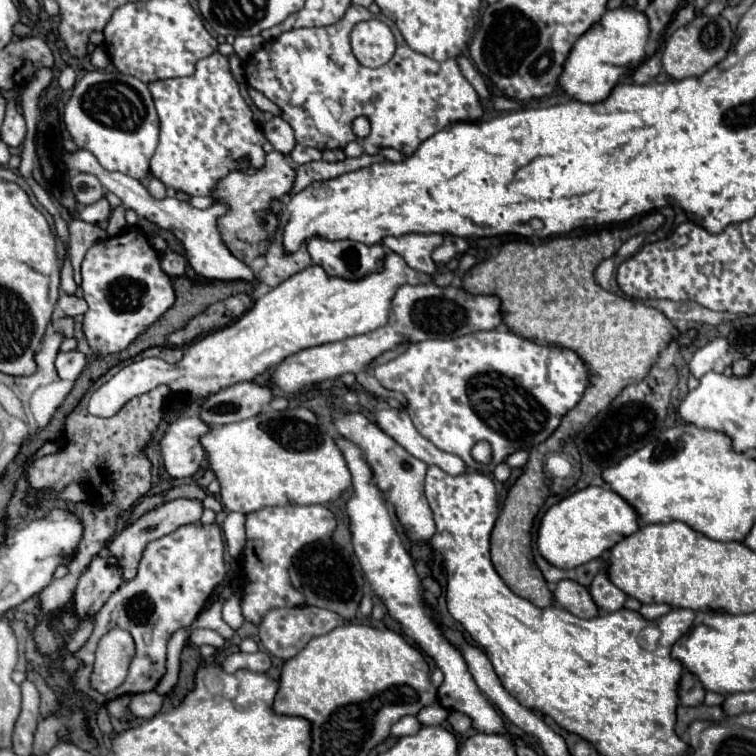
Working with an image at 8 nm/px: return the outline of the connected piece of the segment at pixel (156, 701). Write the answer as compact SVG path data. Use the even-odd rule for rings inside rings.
M148 691L148 693L138 693L132 697L130 701L130 711L136 715L136 717L144 717L144 719L150 719L154 717L156 713L160 713L164 705L164 695L160 695L158 691Z

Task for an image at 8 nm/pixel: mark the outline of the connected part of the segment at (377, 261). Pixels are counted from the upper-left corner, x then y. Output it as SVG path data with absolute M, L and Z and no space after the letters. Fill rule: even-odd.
M312 237L308 253L314 265L320 265L328 277L342 277L348 281L364 279L384 269L382 245L364 245L356 241L326 241Z

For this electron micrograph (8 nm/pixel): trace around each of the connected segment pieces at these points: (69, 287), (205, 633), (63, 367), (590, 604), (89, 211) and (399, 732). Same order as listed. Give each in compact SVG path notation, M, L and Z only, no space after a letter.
M68 259L64 261L64 267L62 267L62 289L66 293L74 293L76 291L76 283L74 283L74 277L72 277L72 265L70 265Z
M196 629L196 631L192 631L190 633L190 641L194 643L194 645L212 645L212 647L216 647L216 649L222 649L224 647L224 639L222 639L222 635L220 633L216 633L216 631L210 631L210 629Z
M78 349L66 351L66 353L58 353L58 357L56 357L58 375L62 379L68 379L68 381L74 381L80 375L80 371L84 369L84 365L86 365L86 355L80 353Z
M560 581L554 591L554 599L572 615L582 617L582 619L592 619L592 617L598 617L600 613L590 591L574 581Z
M106 197L80 209L80 219L86 223L104 223L108 217L110 217L110 203Z
M402 717L398 723L392 725L390 735L392 737L402 737L402 735L414 735L422 725L418 723L416 717Z

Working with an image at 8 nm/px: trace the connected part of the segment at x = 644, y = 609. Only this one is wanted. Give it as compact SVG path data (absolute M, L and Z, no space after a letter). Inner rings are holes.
M652 603L652 605L642 605L642 607L640 607L640 615L642 615L644 619L654 621L654 619L666 615L670 609L672 609L672 607L666 605L666 603Z

